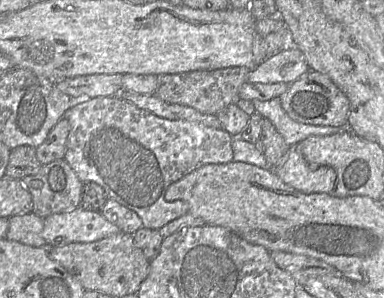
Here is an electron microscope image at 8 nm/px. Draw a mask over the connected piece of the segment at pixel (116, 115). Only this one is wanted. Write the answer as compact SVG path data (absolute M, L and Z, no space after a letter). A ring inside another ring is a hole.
M120 95L94 97L76 103L66 111L64 117L70 123L70 132L66 144L66 153L64 156L64 160L70 165L70 167L74 170L78 178L83 183L95 182L99 184L106 191L106 194L108 195L109 199L113 199L120 203L121 205L134 211L141 218L143 227L147 229L160 230L169 222L188 212L189 207L185 201L182 200L175 200L172 202L165 201L164 199L165 192L172 183L178 181L187 174L193 172L194 170L197 170L198 168L204 165L229 163L233 161L232 140L234 137L223 128L213 128L205 126L201 123L187 120L169 120L163 117L159 117L147 110L137 107L135 104L127 101Z

